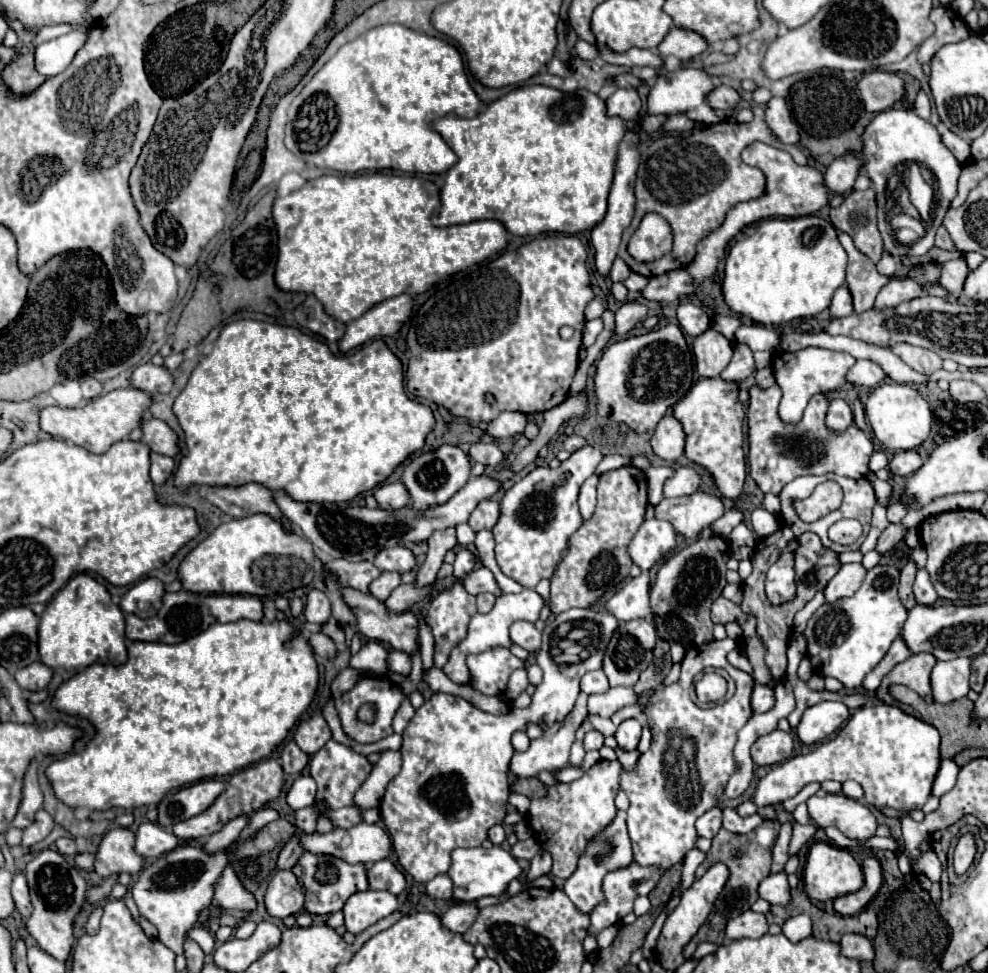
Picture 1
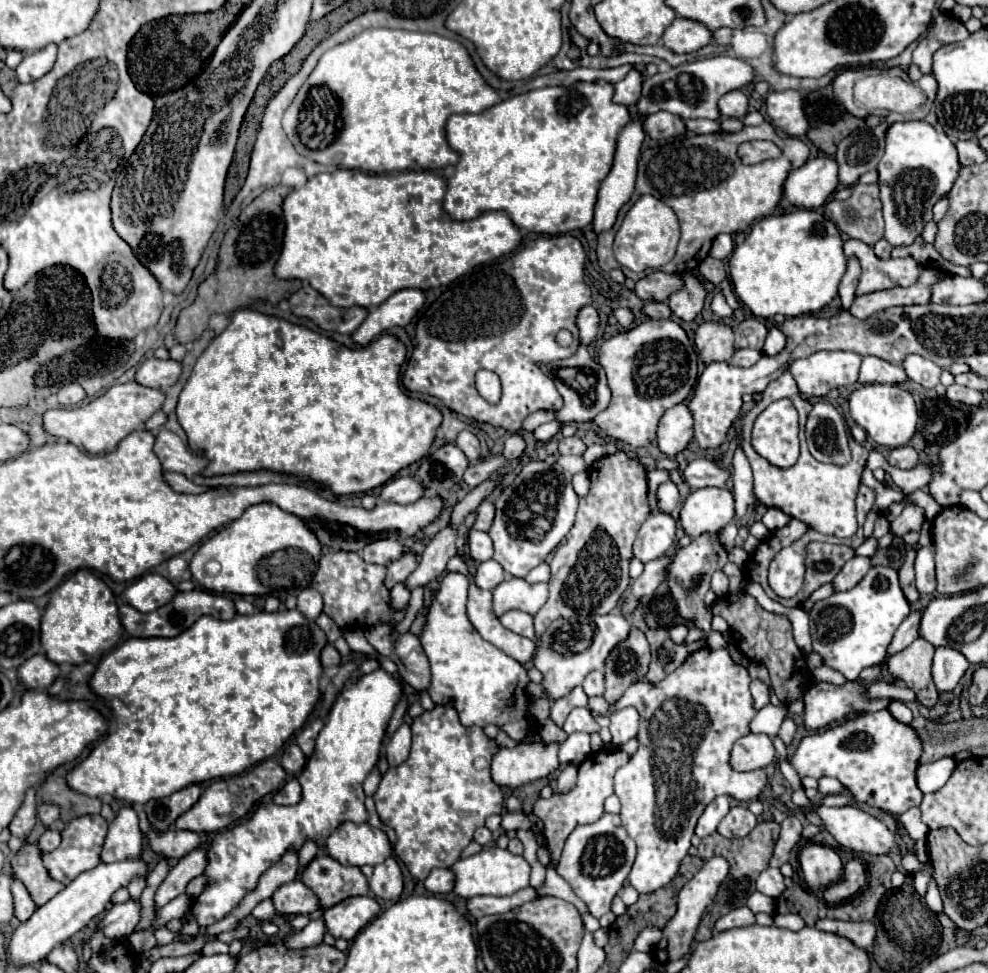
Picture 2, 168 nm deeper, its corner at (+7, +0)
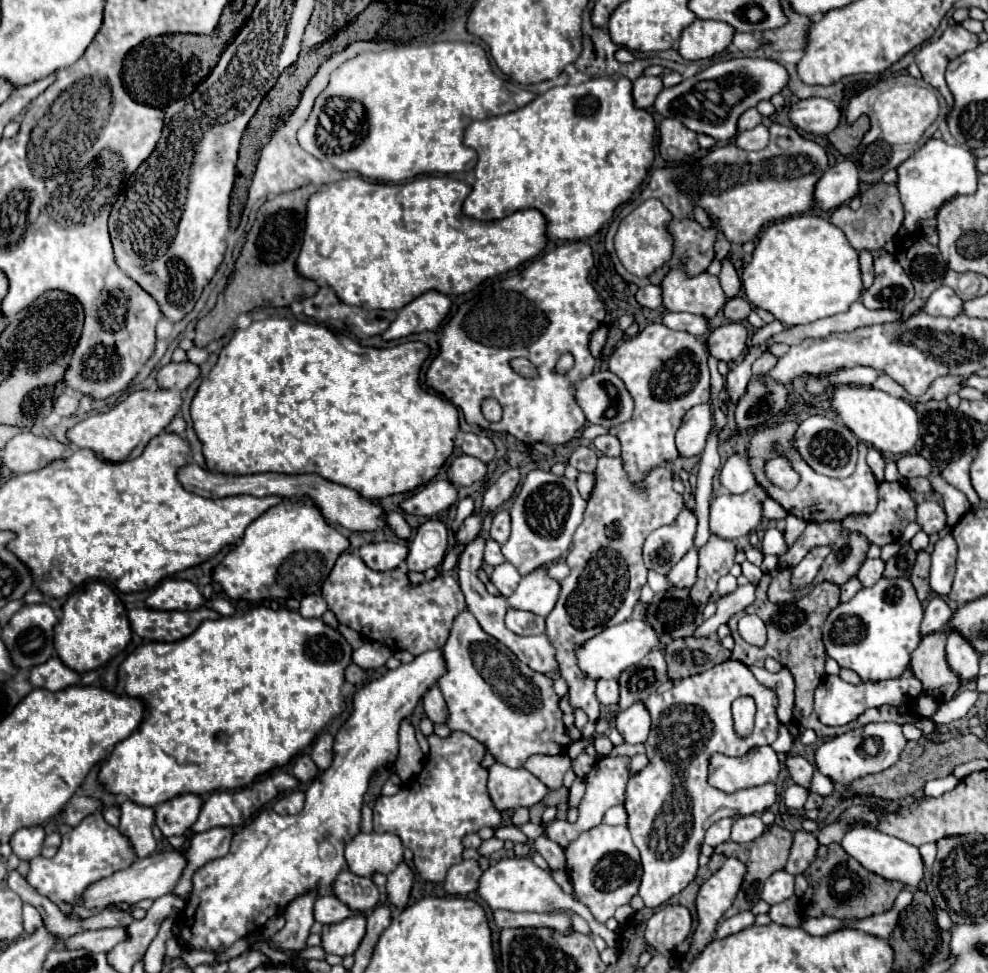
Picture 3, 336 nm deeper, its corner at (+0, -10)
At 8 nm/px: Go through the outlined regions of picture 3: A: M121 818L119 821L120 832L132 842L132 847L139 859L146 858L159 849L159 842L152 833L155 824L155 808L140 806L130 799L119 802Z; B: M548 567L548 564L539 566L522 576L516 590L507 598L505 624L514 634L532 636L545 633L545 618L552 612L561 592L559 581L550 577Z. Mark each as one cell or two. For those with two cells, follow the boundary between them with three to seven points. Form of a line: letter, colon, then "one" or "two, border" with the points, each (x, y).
A: one
B: two, border (508, 606), (532, 611), (544, 619)

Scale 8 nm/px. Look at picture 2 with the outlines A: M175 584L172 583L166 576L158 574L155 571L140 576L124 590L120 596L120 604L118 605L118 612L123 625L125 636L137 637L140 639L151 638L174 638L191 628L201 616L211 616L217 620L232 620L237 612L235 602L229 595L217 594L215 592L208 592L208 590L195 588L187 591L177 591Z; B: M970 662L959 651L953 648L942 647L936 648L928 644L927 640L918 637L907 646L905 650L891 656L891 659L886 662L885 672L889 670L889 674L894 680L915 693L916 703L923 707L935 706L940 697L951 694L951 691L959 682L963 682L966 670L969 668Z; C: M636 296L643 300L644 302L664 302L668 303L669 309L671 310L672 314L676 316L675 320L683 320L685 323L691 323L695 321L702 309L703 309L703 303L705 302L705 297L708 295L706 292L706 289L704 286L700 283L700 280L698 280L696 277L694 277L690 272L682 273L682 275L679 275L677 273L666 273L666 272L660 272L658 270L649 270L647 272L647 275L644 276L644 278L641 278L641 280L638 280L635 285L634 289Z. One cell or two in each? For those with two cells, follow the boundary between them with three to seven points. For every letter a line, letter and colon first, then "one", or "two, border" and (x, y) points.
A: two, border (178, 591), (165, 603), (148, 612), (141, 612), (124, 602), (121, 603)
B: two, border (935, 649), (931, 660), (930, 673), (936, 691), (942, 696)
C: two, border (682, 275), (683, 285), (668, 298), (668, 302)

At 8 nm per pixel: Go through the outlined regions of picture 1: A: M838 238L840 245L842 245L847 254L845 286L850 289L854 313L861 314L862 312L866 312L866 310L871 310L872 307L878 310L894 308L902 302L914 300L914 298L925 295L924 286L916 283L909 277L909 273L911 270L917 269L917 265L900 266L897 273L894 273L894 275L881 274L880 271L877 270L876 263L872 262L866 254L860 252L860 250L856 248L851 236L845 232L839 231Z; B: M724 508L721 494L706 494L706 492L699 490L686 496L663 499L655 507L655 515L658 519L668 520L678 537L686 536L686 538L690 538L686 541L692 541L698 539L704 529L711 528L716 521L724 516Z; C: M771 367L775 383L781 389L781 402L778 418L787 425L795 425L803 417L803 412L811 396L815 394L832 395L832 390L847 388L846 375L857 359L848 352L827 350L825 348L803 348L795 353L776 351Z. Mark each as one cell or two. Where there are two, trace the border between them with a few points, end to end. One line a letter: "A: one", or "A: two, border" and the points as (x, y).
A: two, border (908, 277), (895, 278), (887, 283), (875, 296), (873, 306)
B: one
C: one

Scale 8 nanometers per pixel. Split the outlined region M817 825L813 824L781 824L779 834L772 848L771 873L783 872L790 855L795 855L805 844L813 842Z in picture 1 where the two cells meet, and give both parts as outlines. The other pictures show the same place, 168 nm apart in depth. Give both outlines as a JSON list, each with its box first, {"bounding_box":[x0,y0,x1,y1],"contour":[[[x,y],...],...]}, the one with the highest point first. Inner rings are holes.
[{"bounding_box":[789,824,817,855],"contour":[[[793,824],[793,834],[789,844],[789,854],[795,855],[805,844],[813,842],[813,836],[817,832],[817,825],[813,824]]]},{"bounding_box":[771,824,793,873],"contour":[[[781,824],[779,834],[775,839],[772,848],[772,868],[771,873],[783,872],[786,861],[790,858],[789,844],[793,834],[793,824]]]}]

